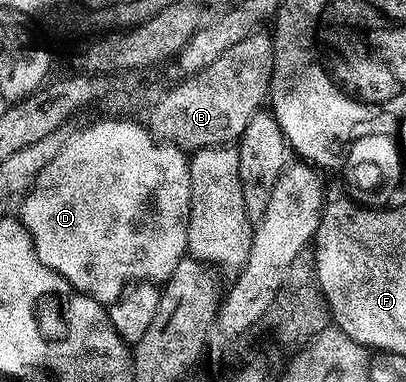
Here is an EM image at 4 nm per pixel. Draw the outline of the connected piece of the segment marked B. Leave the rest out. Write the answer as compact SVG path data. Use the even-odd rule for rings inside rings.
M264 29L252 31L236 45L230 45L230 49L211 65L206 65L206 69L169 86L169 91L153 105L146 118L147 126L157 140L185 149L209 147L215 143L231 144L239 140L246 125L250 125L250 117L265 106L273 69L271 34Z

